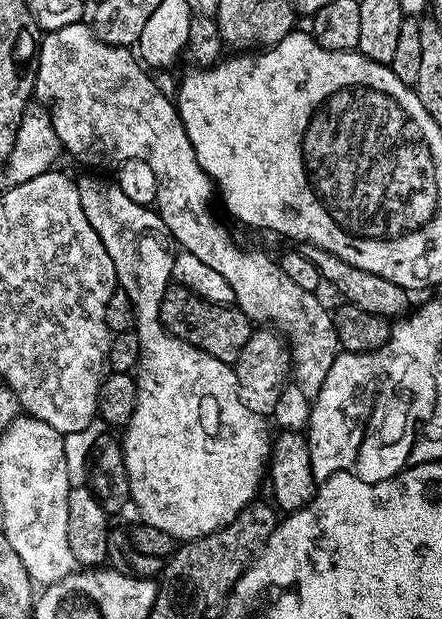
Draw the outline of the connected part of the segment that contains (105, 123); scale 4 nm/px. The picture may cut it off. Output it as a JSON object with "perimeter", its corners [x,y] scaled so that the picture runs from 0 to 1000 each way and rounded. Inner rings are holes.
{"perimeter":[[[186,34],[163,37],[161,40],[143,40],[143,47],[124,47],[122,50],[104,50],[90,58],[88,74],[84,79],[84,123],[79,124],[79,137],[75,139],[75,152],[88,162],[104,160],[111,165],[106,171],[109,184],[120,195],[120,207],[133,221],[140,239],[149,246],[156,244],[192,268],[192,273],[210,273],[201,270],[249,270],[262,271],[267,265],[285,263],[290,257],[312,257],[314,260],[333,260],[333,267],[342,267],[344,276],[351,279],[351,292],[355,294],[355,326],[351,339],[362,347],[369,363],[378,363],[385,380],[391,381],[394,394],[410,405],[432,409],[441,415],[450,415],[450,422],[466,423],[477,428],[477,435],[486,435],[486,441],[498,441],[511,449],[514,457],[523,460],[527,468],[527,489],[545,501],[575,523],[606,525],[611,530],[624,532],[640,543],[647,554],[654,557],[654,570],[658,575],[658,606],[667,614],[667,624],[686,628],[686,635],[695,635],[695,641],[706,648],[715,645],[717,637],[726,633],[726,624],[740,616],[740,606],[749,603],[749,590],[760,583],[767,572],[767,556],[762,553],[762,533],[753,530],[753,511],[747,498],[735,498],[731,491],[717,485],[719,478],[706,470],[686,467],[679,460],[667,460],[649,447],[649,441],[640,441],[633,423],[624,417],[606,418],[590,405],[552,405],[523,381],[509,375],[505,362],[491,355],[491,347],[482,342],[482,321],[486,328],[486,304],[482,291],[450,267],[450,260],[441,254],[441,241],[432,234],[432,228],[423,221],[423,208],[414,202],[414,195],[400,181],[400,168],[389,158],[382,160],[337,129],[339,116],[314,100],[312,90],[287,76],[253,76],[233,66],[219,63],[217,53],[199,36]]]}

